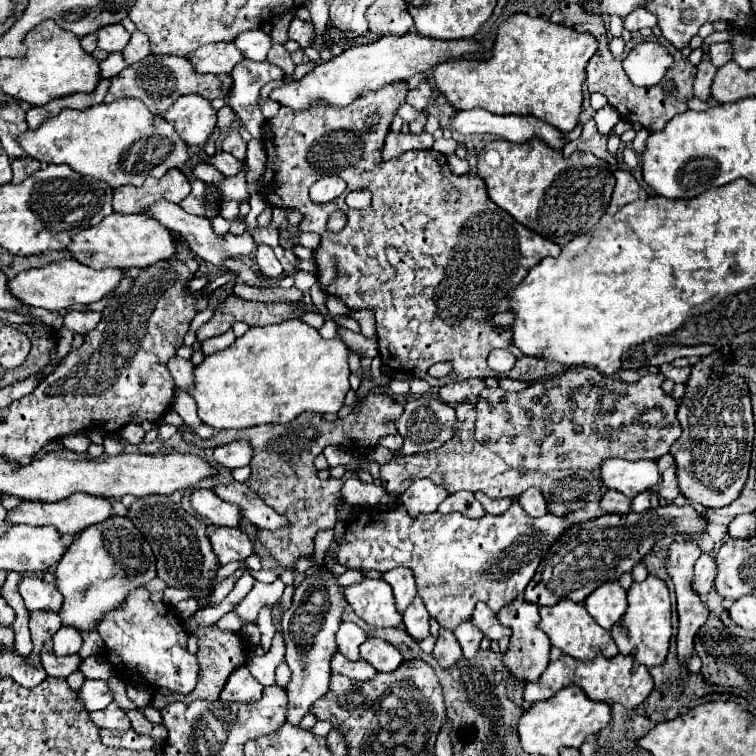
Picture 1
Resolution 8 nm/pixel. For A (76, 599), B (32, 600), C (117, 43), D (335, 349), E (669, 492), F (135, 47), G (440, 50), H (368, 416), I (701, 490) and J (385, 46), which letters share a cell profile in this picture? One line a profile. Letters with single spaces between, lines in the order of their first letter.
A
B
C
D
E
F
G J
H
I

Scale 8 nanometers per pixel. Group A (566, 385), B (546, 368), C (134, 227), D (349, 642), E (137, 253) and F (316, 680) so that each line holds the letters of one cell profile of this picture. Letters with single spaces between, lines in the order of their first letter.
A
B
C E
D
F

